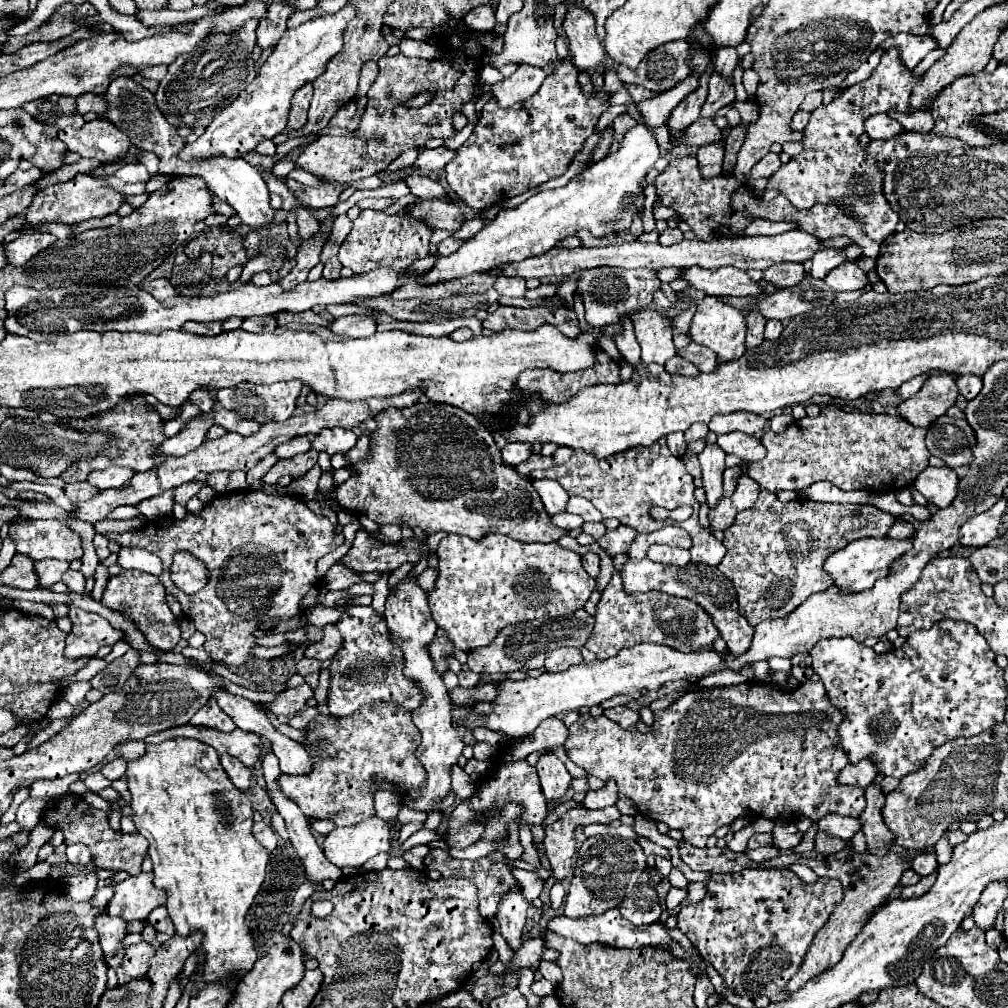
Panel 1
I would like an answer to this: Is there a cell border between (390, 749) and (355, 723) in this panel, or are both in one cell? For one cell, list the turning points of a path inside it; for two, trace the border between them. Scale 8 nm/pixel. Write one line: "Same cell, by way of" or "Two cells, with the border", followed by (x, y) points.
Same cell, by way of (386, 754)

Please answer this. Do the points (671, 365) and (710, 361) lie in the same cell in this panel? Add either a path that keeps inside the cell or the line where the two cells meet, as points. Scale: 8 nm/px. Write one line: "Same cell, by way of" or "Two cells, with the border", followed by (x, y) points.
Two cells, with the border (677, 355), (680, 355), (682, 358), (685, 358), (690, 362), (693, 362), (696, 365), (696, 368), (698, 368), (698, 370), (700, 370), (701, 373)

